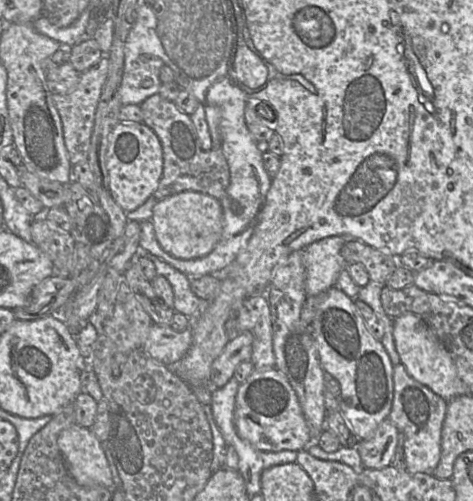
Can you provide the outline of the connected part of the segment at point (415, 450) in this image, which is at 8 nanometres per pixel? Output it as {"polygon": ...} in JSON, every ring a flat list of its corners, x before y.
{"polygon":[[403,364,394,366,394,398,389,419,405,436,406,471,433,474,441,457,441,434,448,402,409,375]]}

